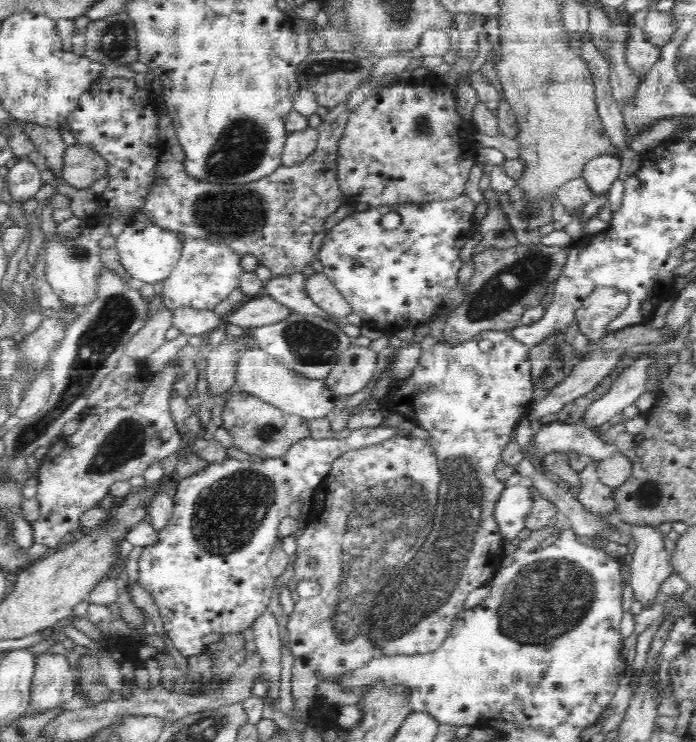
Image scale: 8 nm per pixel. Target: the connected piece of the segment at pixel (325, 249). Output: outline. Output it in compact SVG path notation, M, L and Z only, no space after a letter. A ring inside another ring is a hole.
M465 193L448 200L433 200L430 204L424 206L412 206L412 204L384 204L380 208L370 207L367 210L357 212L353 210L345 219L338 222L336 226L332 226L330 232L327 232L322 246L316 249L317 266L330 277L336 290L348 301L352 307L354 314L358 314L362 318L363 324L372 326L379 330L388 328L388 326L407 326L409 331L417 330L420 327L430 326L430 324L446 324L446 320L466 302L466 298L470 296L470 283L460 280L460 269L462 268L462 260L460 260L460 250L466 246L466 242L475 233L475 224L477 223L473 217L476 203L472 201ZM390 212L398 212L402 216L402 224L398 228L384 228L382 226L382 218L384 214Z

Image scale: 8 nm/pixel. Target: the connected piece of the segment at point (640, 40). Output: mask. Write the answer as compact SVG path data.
M642 28L630 32L623 47L623 59L634 78L642 82L652 65L658 60L659 47L646 40Z

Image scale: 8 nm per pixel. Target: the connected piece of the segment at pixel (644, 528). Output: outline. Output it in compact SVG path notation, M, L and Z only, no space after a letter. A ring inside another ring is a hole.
M632 525L629 531L634 539L630 585L638 608L654 602L657 584L673 574L674 556L664 547L668 533L662 532L658 525ZM645 601L648 605L644 605Z

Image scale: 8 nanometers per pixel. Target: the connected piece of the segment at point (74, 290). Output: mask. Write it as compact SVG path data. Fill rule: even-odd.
M98 225L85 230L75 240L60 243L53 237L46 246L45 277L54 292L69 307L88 305L100 298L100 280L104 274L103 252L99 240L108 235L108 225Z

